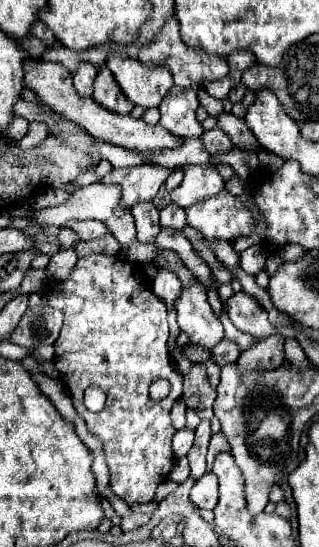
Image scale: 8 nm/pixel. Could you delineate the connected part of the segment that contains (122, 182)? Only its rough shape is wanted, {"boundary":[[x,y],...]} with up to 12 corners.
{"boundary":[[163,166],[113,168],[101,184],[121,186],[121,204],[153,200],[169,176]]}

